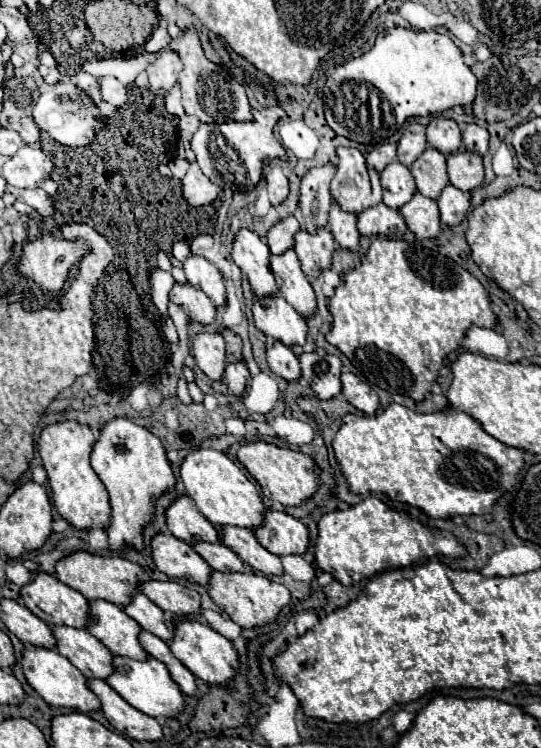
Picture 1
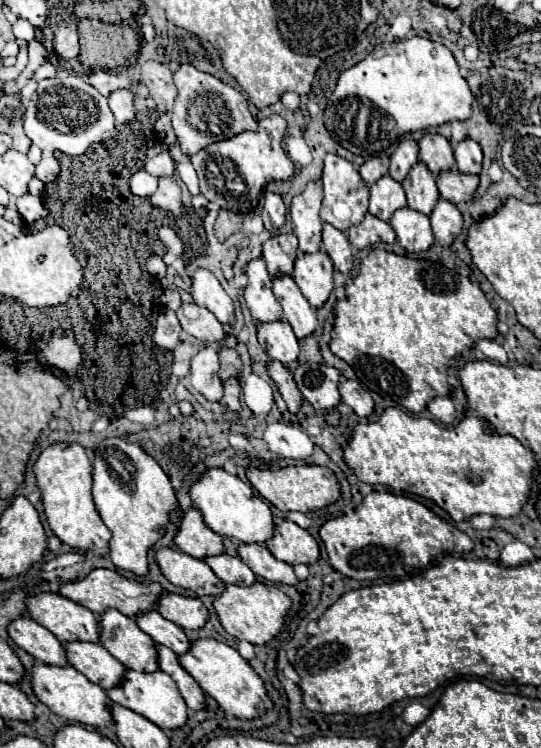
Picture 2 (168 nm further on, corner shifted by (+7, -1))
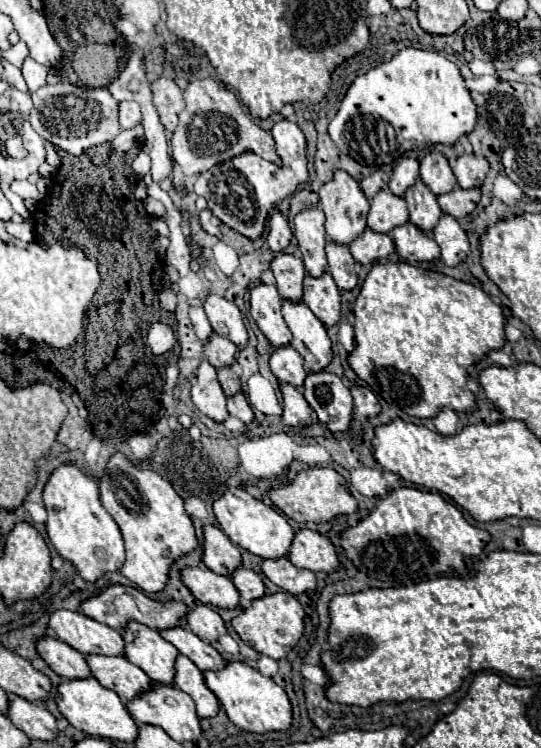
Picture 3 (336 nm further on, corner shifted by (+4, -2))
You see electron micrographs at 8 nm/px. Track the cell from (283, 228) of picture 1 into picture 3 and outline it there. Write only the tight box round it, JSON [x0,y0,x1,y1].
[270,252,304,300]

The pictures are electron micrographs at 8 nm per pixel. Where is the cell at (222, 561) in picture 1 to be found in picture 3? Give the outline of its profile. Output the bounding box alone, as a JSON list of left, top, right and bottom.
[230,566,266,602]

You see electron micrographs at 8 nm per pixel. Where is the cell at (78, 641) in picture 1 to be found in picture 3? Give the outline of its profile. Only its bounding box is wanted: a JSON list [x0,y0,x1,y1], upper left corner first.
[86,654,152,702]

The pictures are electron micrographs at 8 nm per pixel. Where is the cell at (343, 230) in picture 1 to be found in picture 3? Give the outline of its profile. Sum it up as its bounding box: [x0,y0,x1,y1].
[326,242,358,290]

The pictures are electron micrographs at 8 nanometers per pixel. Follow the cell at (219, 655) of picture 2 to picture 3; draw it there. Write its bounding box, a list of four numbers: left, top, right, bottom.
[204,662,292,732]

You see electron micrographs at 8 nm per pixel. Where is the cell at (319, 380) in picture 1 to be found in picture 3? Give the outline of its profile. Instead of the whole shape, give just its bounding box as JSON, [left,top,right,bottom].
[302,370,352,432]

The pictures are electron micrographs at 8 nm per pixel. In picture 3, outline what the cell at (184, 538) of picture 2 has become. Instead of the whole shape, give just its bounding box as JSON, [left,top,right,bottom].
[202,526,242,576]

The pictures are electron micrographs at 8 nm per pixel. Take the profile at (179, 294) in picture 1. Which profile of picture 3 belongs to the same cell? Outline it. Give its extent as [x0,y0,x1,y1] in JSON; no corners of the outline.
[204,332,238,368]

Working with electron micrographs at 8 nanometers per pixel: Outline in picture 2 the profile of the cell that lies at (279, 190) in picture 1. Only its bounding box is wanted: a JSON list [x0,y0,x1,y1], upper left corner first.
[263,193,287,233]

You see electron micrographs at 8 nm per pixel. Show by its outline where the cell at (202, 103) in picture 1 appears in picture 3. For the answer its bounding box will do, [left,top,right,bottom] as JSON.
[172,78,280,174]

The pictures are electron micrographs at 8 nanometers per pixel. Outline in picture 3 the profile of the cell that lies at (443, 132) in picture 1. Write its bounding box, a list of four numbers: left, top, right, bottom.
[420,150,456,194]

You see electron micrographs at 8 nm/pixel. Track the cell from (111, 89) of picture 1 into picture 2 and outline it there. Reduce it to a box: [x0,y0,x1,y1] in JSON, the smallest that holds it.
[109,89,135,123]

